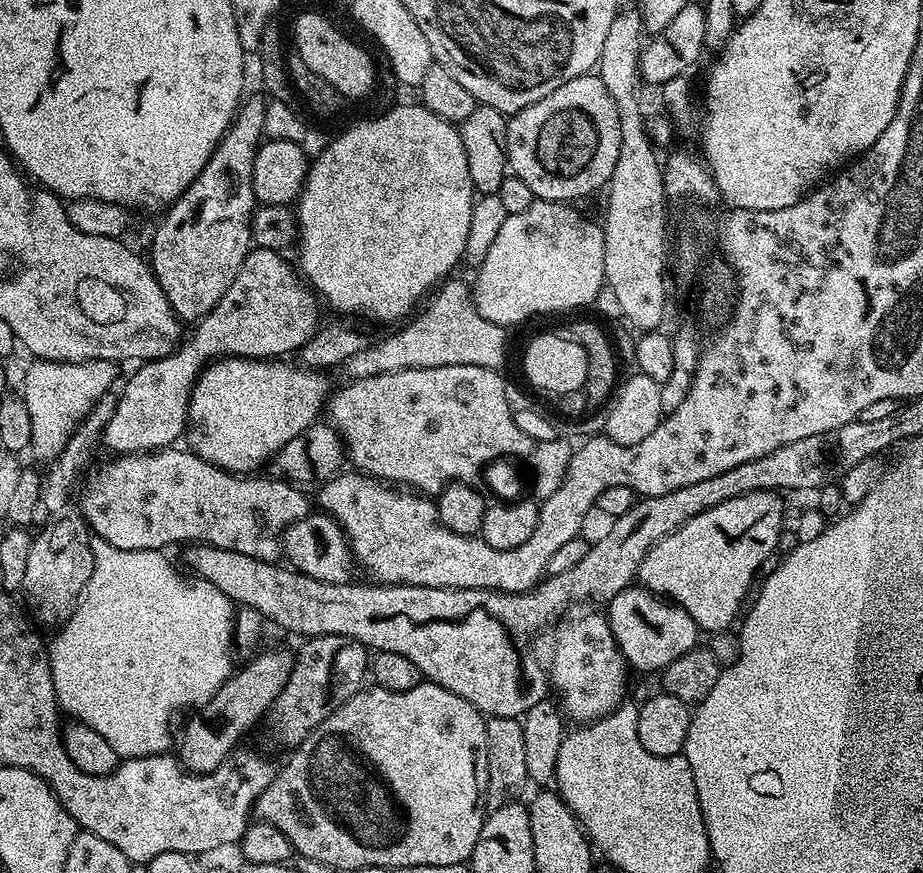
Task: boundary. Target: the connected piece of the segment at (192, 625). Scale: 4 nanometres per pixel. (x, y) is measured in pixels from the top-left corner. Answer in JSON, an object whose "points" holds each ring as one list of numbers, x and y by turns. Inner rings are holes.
{"points":[[100,542,95,545,96,566,86,582,84,592,77,602,77,608,73,616,63,624,55,634,56,641,51,641,48,650,48,661,54,678,54,694,61,713,67,714,72,720,81,720,86,726,98,730,110,746,116,748,117,754,122,758,133,760,139,756,158,756,169,751,173,747,174,732,172,736,172,719,179,708,199,709,207,700,214,698,218,690,226,683,228,677,234,671,232,664,232,652,234,653,234,604,226,594,222,594,214,585,196,582,192,585,191,579,183,580,176,573,176,568,167,560,163,551,155,552,120,552,118,546]]}

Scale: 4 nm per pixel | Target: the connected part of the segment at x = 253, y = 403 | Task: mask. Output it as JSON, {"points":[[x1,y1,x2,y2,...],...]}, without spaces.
{"points":[[230,356,227,358,217,358,205,367,200,373,200,377,196,380,196,385,192,387,192,397,188,403,188,423,190,427,186,432,186,440,189,440,191,451,197,456,201,456,206,462,210,462,215,468,225,468,227,472,237,474,252,474,257,471,259,464,264,464,273,459,278,450,282,450,282,446,286,446,286,442,290,442,290,438,298,438,298,434,302,434,302,430,309,428,311,424,317,423,319,412,325,411,326,405,330,399,330,387,328,388,328,380,323,371,305,368,299,363,287,364,289,361,284,358,269,358,267,360,245,360,242,356]]}

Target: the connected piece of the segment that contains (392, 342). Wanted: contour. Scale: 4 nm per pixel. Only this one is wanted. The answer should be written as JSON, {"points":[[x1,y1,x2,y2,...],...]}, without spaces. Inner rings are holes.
{"points":[[453,278,437,289,438,294,431,297,433,300,426,310,409,319,404,328,344,359,338,370,343,379,351,382,386,372,433,369,434,366,474,365,499,369,506,354,507,329,478,314,472,301,471,285]]}

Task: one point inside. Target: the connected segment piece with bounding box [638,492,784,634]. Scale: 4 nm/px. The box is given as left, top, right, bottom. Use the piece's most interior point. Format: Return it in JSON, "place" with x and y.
{"place":[706,566]}

